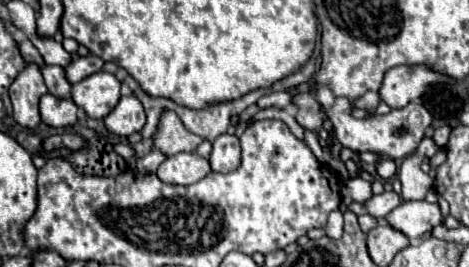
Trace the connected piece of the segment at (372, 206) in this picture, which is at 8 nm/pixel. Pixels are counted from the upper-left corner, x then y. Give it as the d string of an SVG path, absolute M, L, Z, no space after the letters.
M383 191L381 195L373 195L369 201L365 203L351 203L351 211L357 215L369 213L371 217L375 217L377 221L385 219L397 205L401 203L401 197L395 191Z

